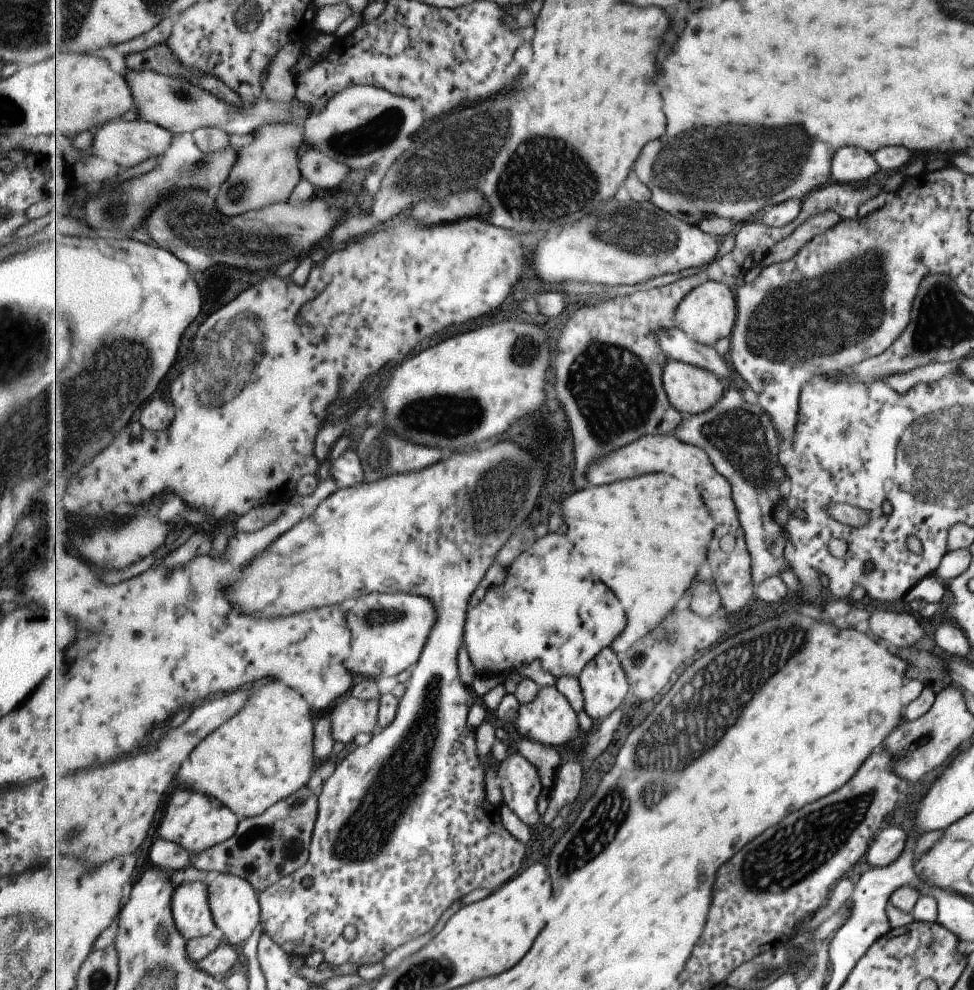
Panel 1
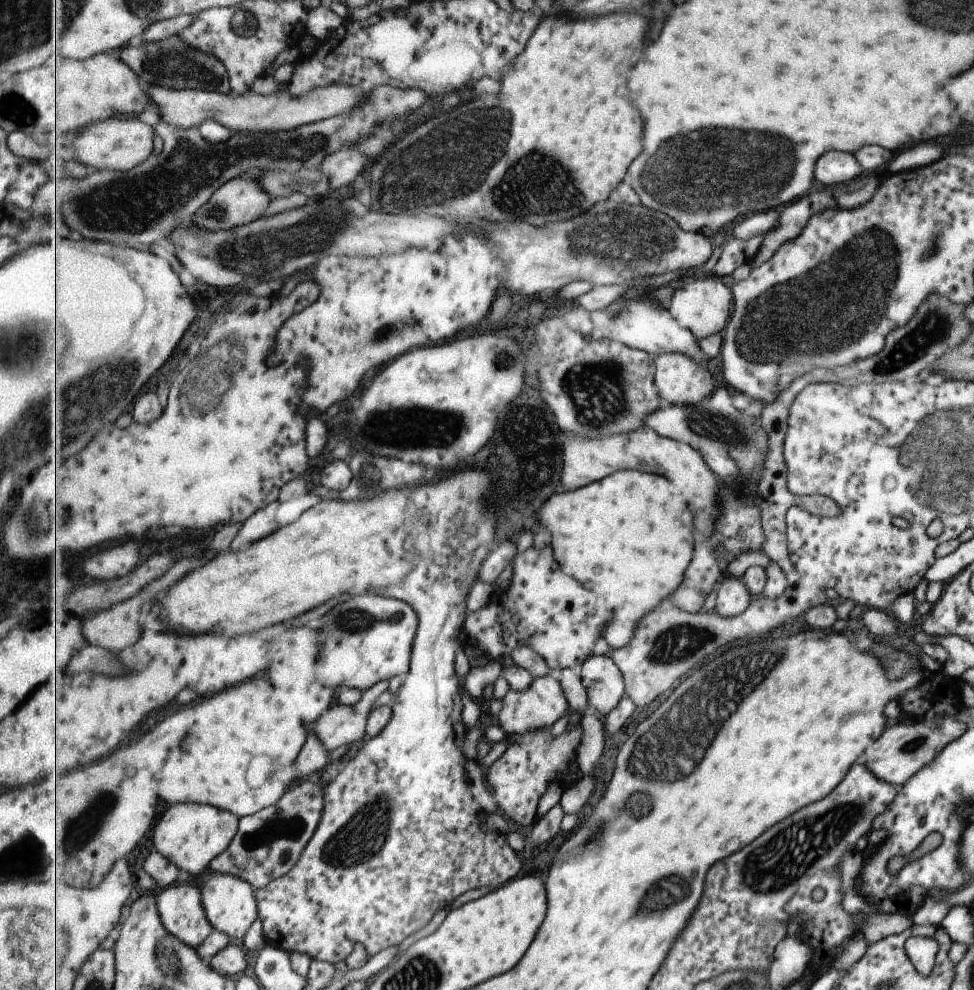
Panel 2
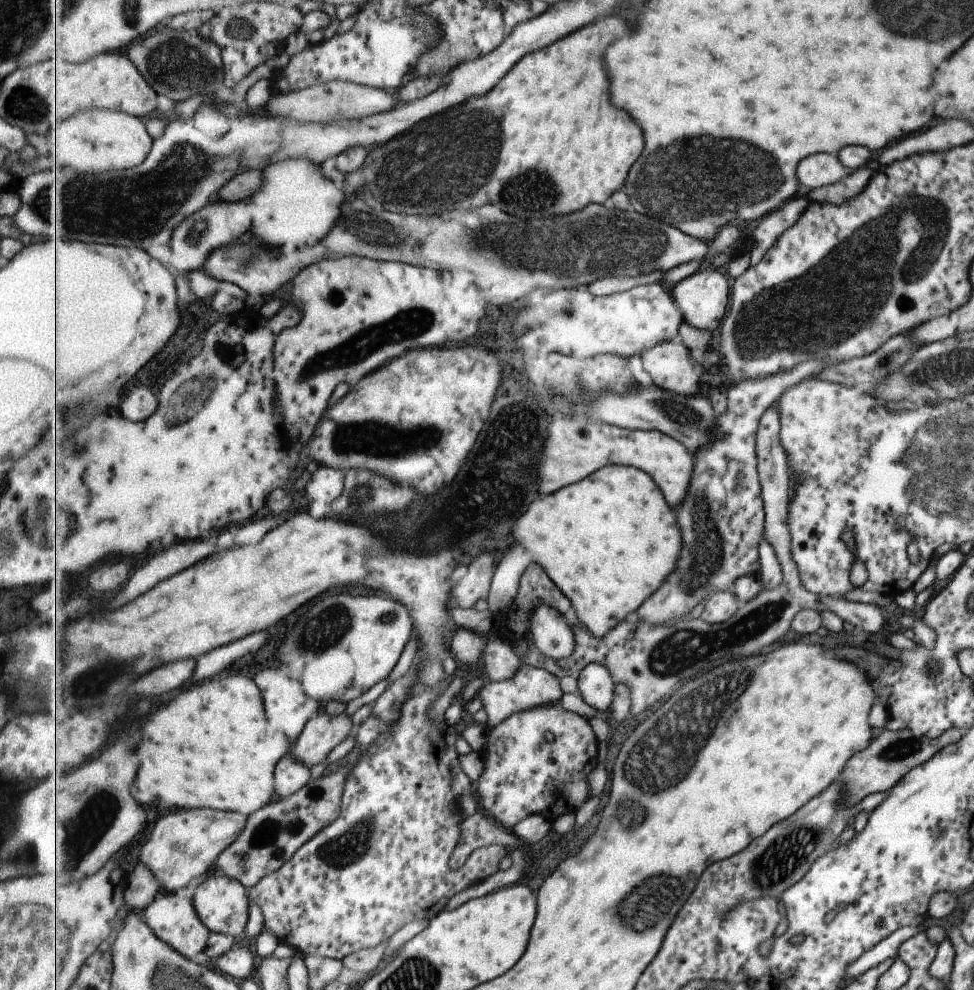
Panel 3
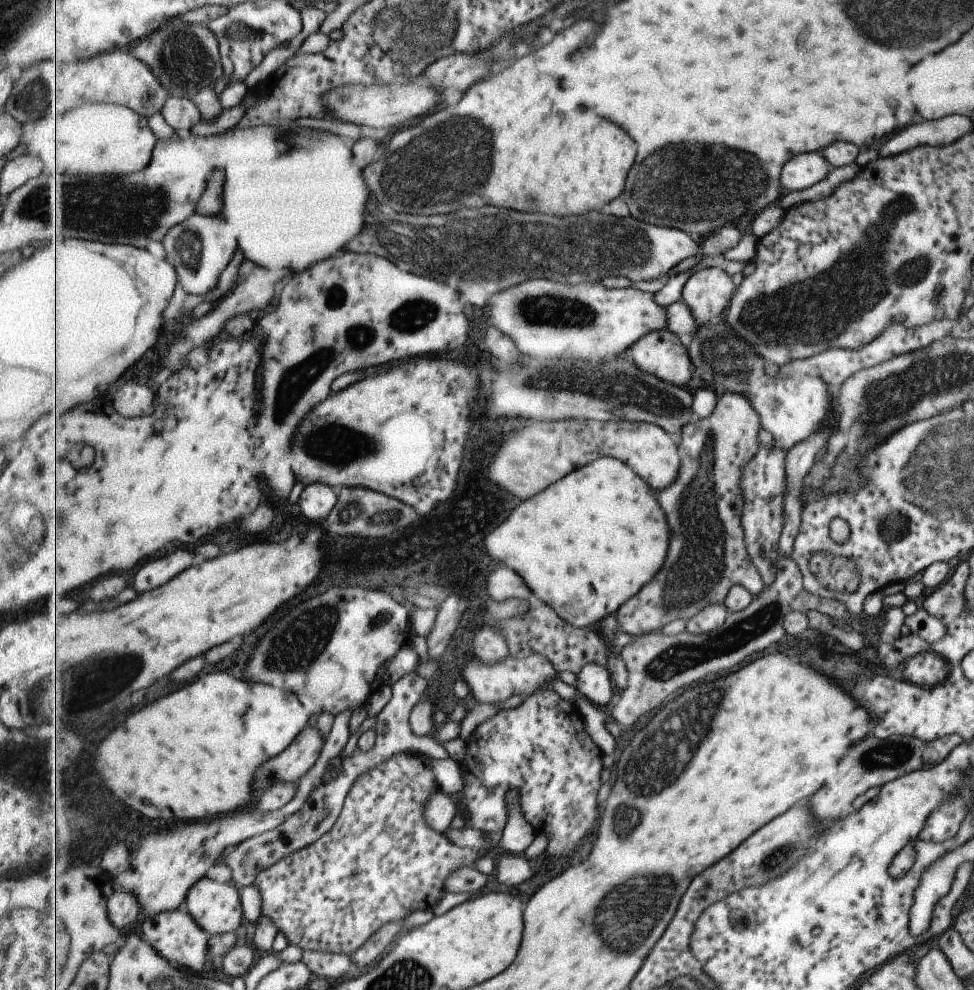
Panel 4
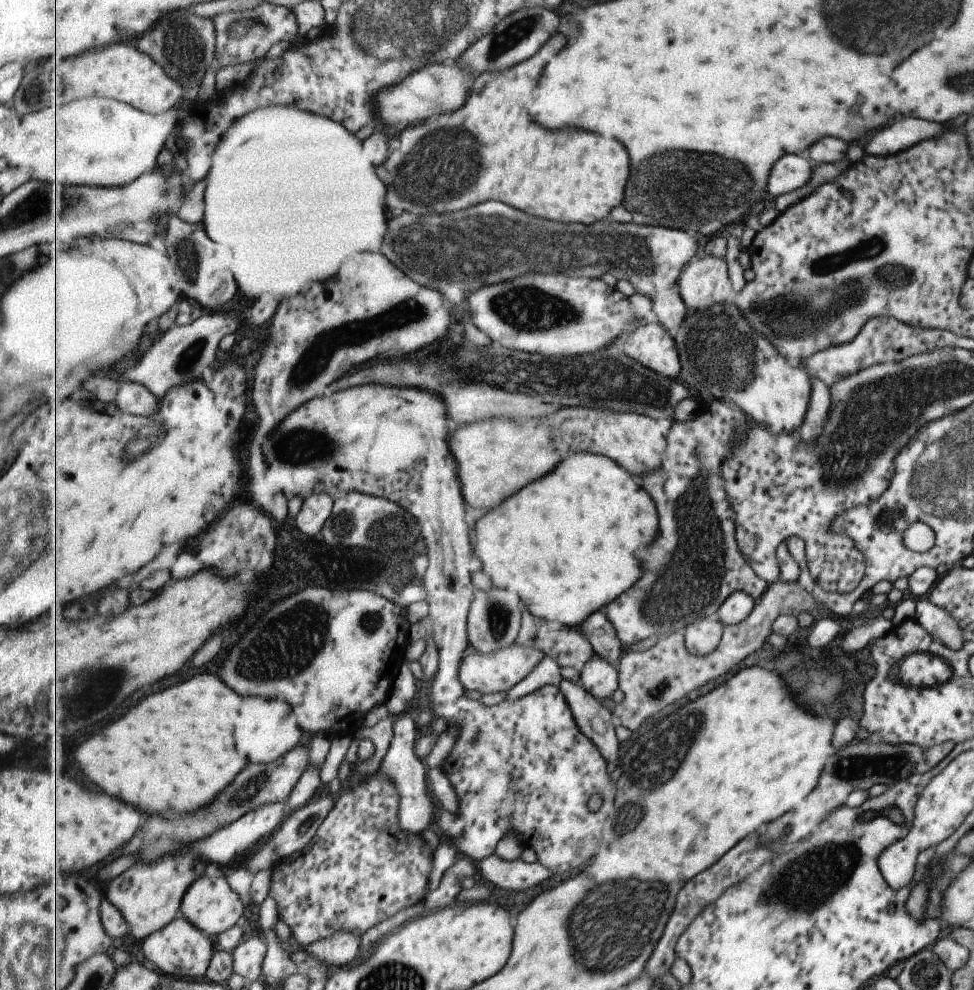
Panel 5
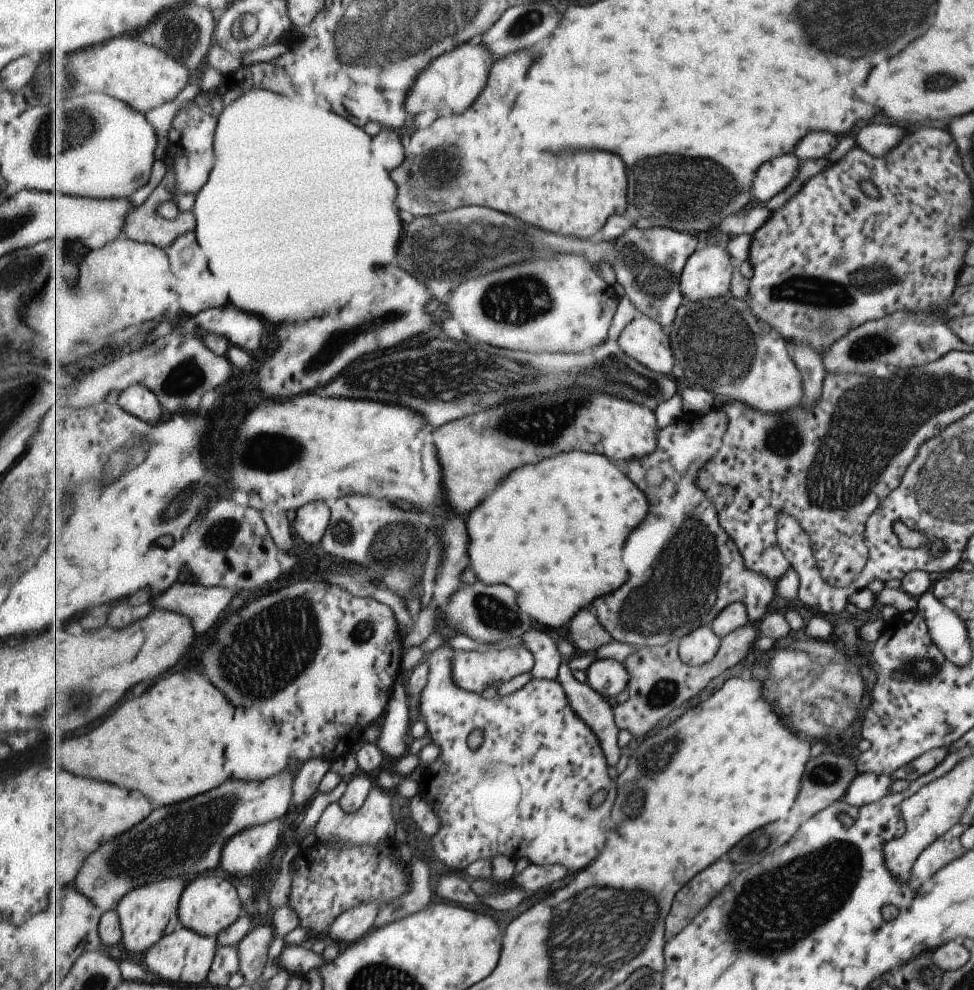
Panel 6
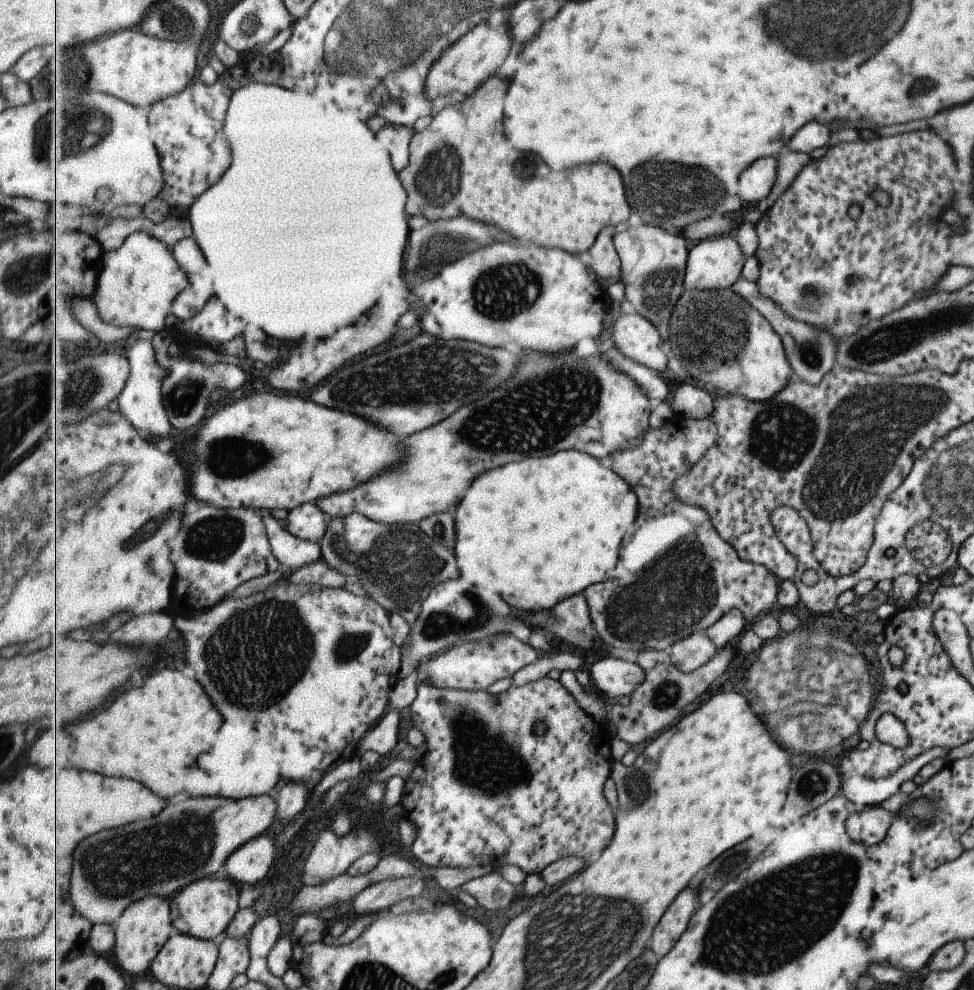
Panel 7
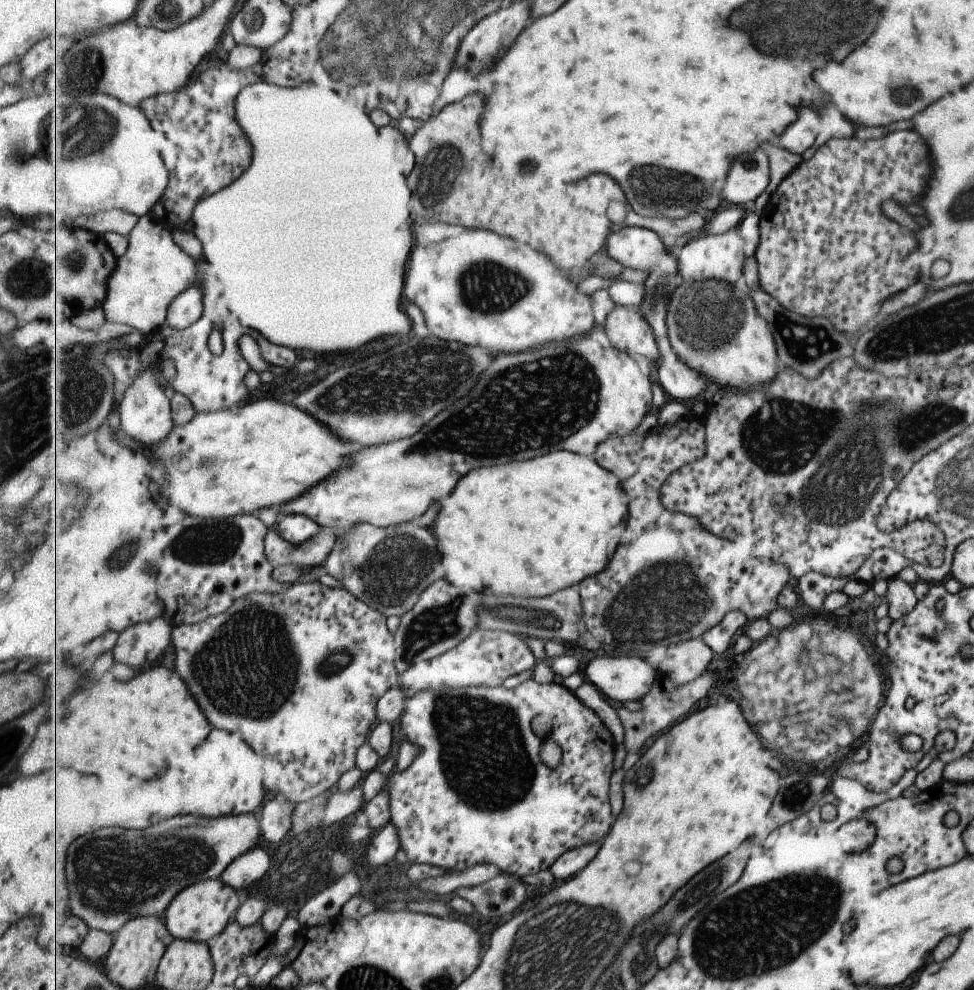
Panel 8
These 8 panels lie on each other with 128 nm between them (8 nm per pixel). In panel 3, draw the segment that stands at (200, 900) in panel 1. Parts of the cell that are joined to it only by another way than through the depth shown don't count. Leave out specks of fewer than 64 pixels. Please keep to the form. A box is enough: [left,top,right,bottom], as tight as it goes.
[144,893,211,958]

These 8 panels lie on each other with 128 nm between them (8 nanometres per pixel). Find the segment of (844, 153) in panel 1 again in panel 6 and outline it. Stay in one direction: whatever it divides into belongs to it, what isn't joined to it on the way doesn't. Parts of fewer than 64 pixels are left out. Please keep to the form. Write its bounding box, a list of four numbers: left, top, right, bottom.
[753,154,802,204]

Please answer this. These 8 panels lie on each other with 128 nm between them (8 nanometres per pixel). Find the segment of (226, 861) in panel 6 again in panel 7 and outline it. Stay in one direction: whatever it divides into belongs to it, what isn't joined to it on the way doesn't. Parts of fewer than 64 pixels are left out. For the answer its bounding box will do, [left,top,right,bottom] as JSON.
[226,836,275,884]

